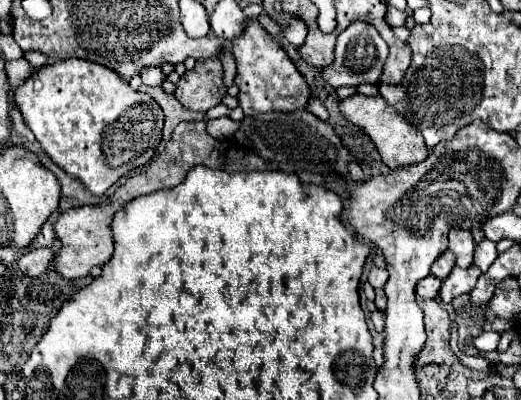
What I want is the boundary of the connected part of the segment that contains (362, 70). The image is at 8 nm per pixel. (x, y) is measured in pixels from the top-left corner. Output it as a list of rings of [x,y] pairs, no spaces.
[[[356,21],[356,23],[352,23],[350,27],[346,27],[338,35],[334,61],[326,69],[322,69],[322,77],[332,87],[344,87],[344,85],[358,87],[362,83],[378,85],[386,59],[388,59],[388,45],[386,45],[386,41],[378,35],[378,31],[372,25]]]

